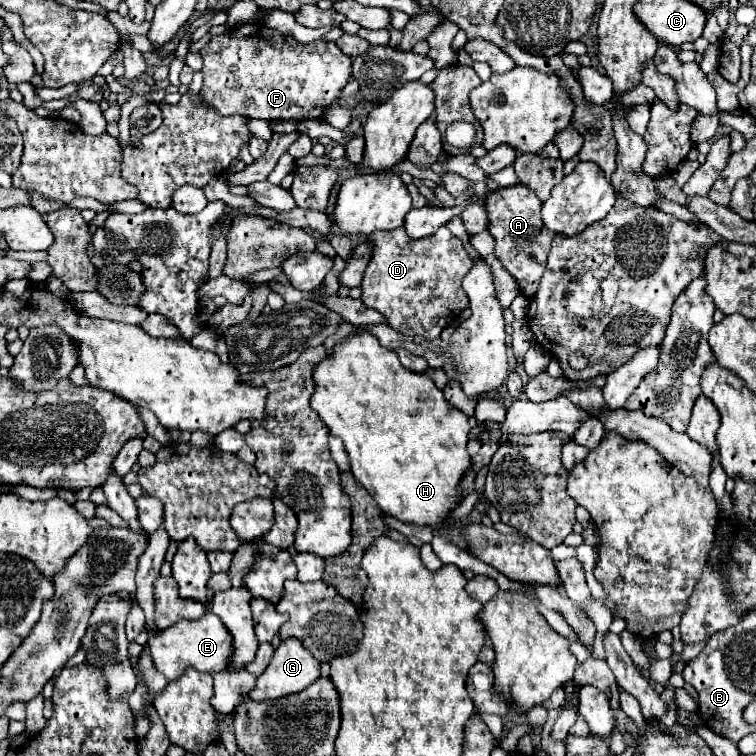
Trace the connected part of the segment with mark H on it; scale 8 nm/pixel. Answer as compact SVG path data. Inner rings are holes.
M354 330L348 338L338 342L312 372L314 394L310 406L328 426L332 436L342 438L354 478L368 490L376 504L390 516L424 526L440 526L460 498L460 478L470 466L466 452L470 418L450 406L426 374L416 374L404 368L394 350L380 346L376 336L368 330Z

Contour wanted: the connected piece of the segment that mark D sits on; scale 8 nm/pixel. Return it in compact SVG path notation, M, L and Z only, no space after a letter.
M446 226L420 240L412 240L404 228L396 228L392 232L372 232L366 242L372 246L372 258L362 278L362 302L384 314L388 326L396 328L404 336L434 340L440 336L444 326L458 320L460 312L468 306L468 296L462 290L462 278L470 272L472 258L466 254L460 238L456 238Z

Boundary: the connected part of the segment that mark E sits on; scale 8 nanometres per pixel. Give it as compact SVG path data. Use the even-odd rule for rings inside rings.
M210 610L200 620L180 620L174 626L158 632L158 636L150 638L150 652L156 660L156 668L168 678L180 678L188 668L196 668L198 672L220 672L228 668L232 662L232 634L224 626L224 622Z

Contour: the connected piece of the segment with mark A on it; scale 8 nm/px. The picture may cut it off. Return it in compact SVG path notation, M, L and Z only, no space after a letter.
M476 182L474 190L476 190L476 198L484 202L484 208L488 212L488 232L494 236L494 242L496 242L496 248L494 248L496 258L502 262L508 274L518 282L520 294L530 298L538 288L538 282L546 268L550 244L556 236L552 230L544 228L544 222L540 218L542 202L524 184L488 190L484 182Z

